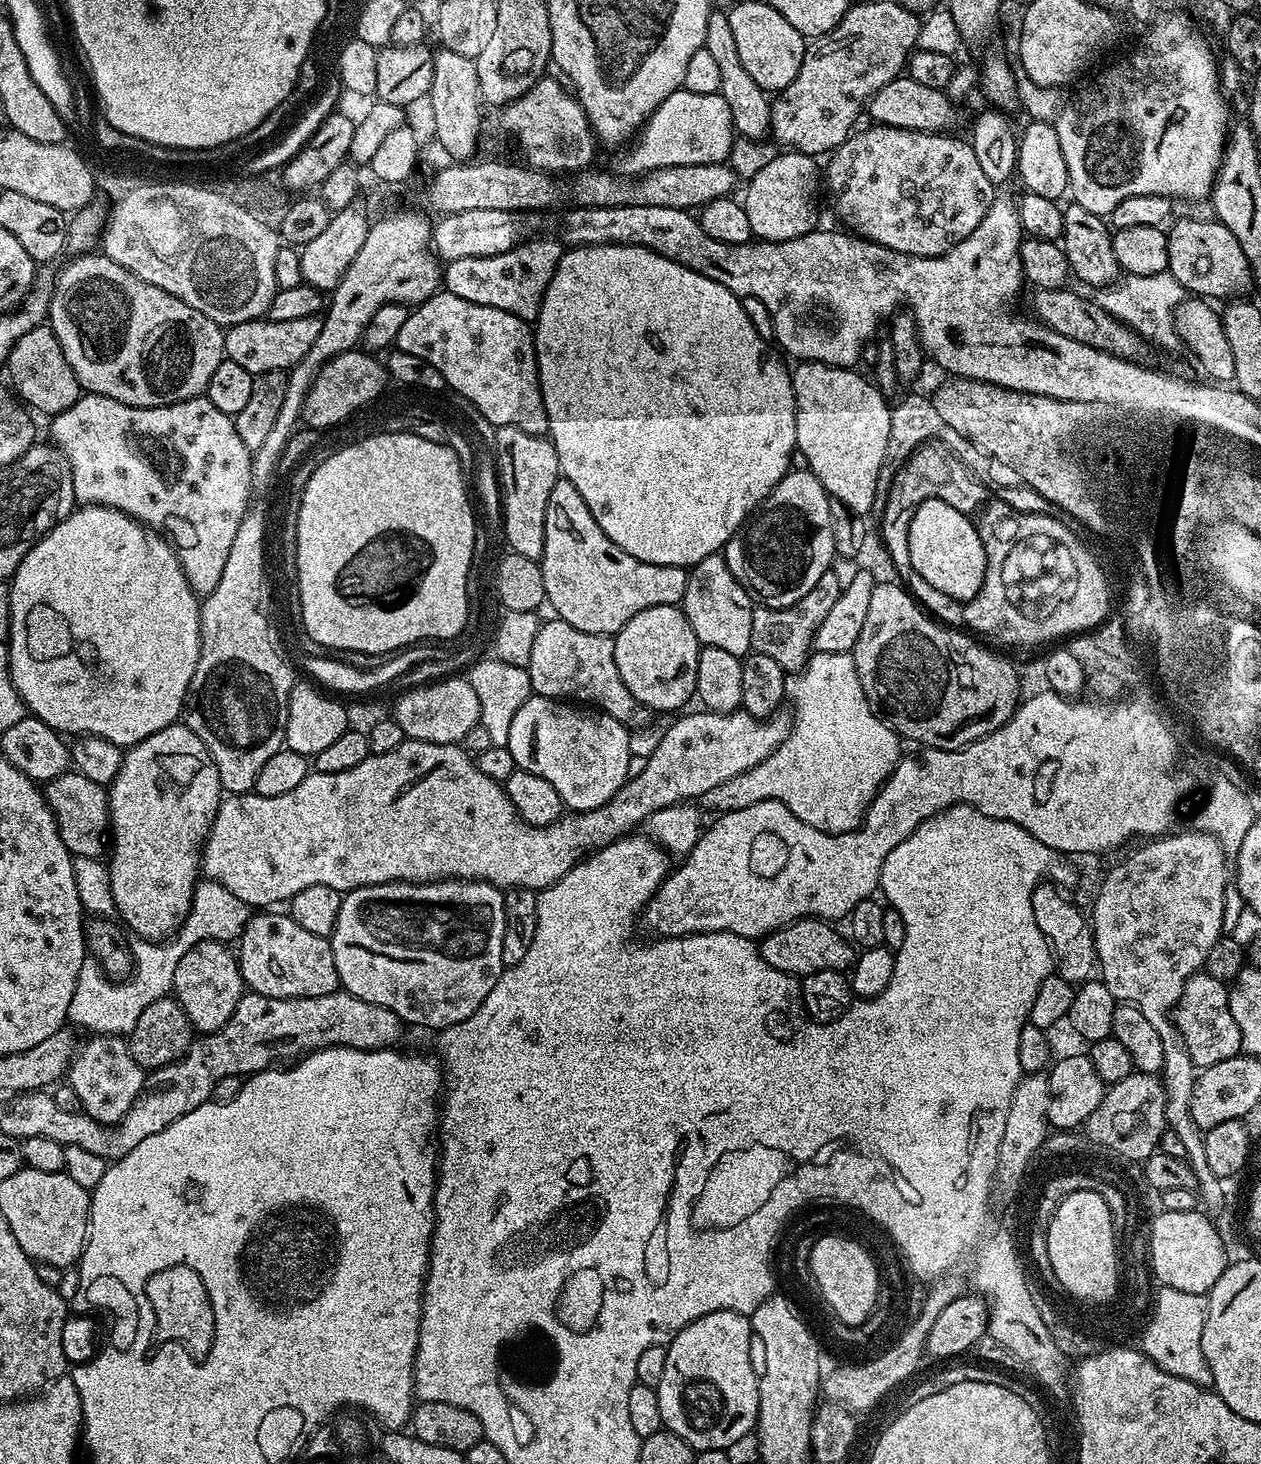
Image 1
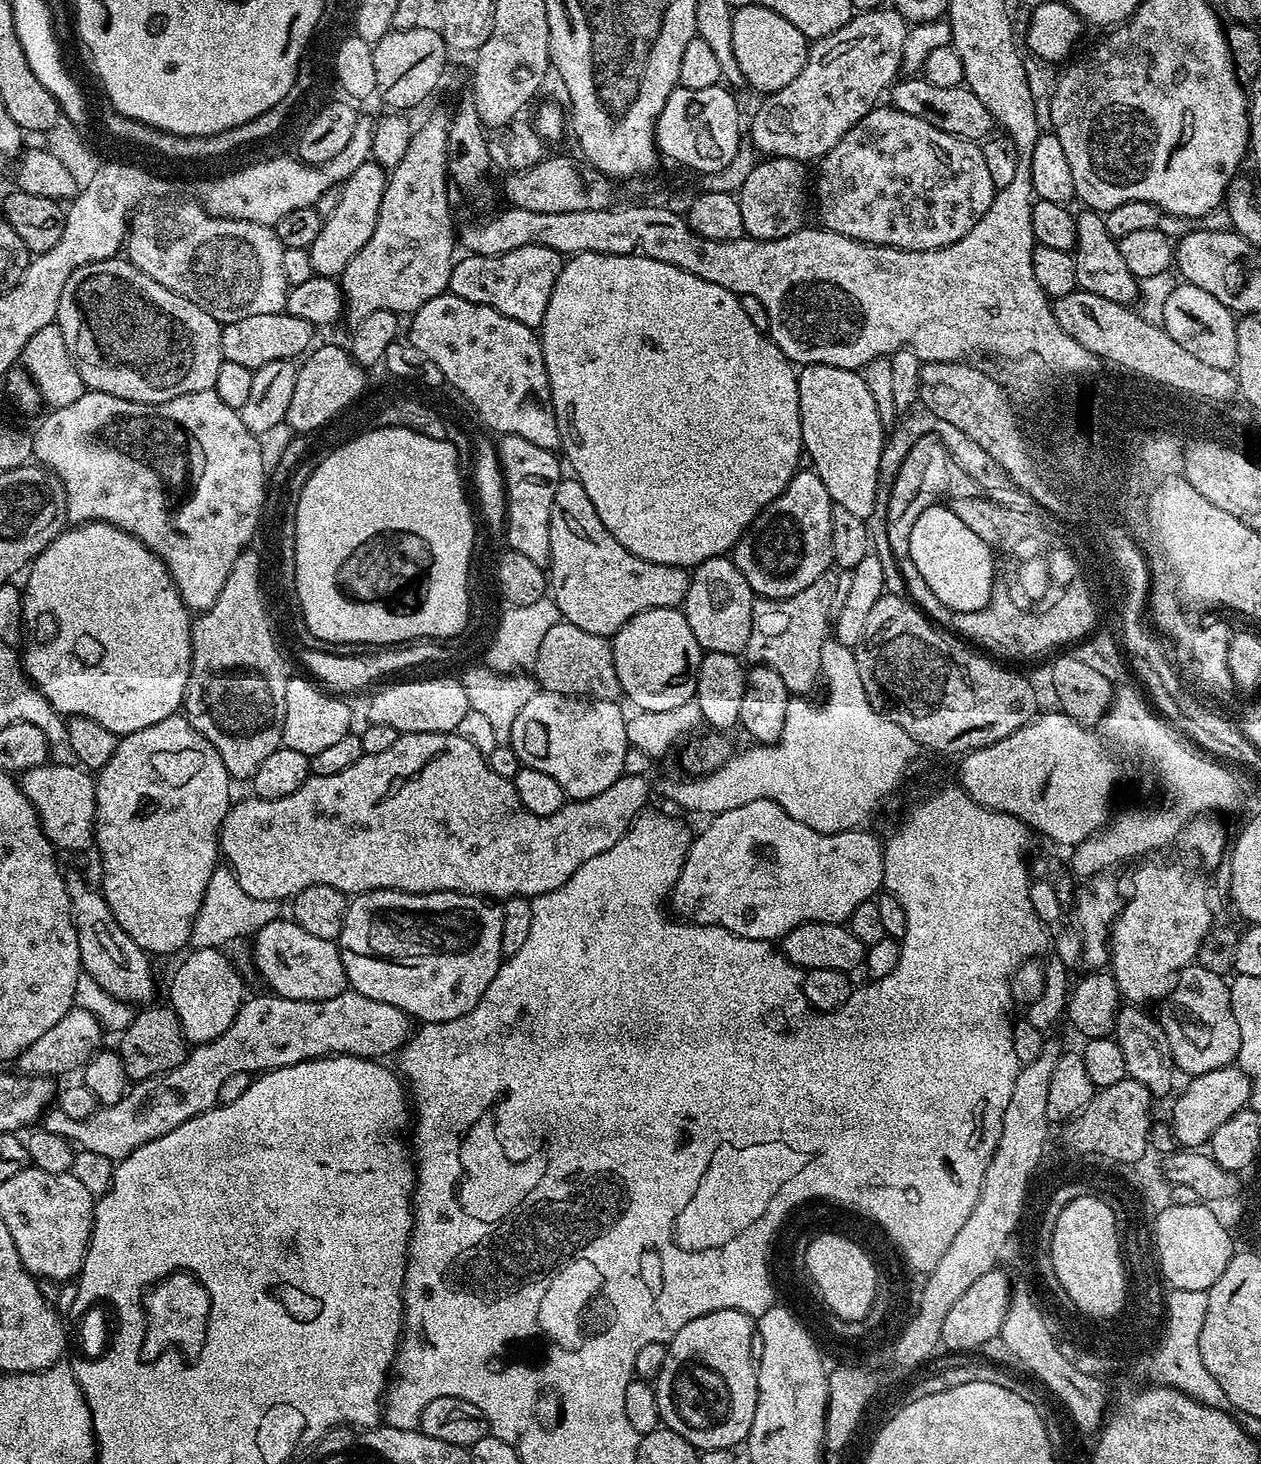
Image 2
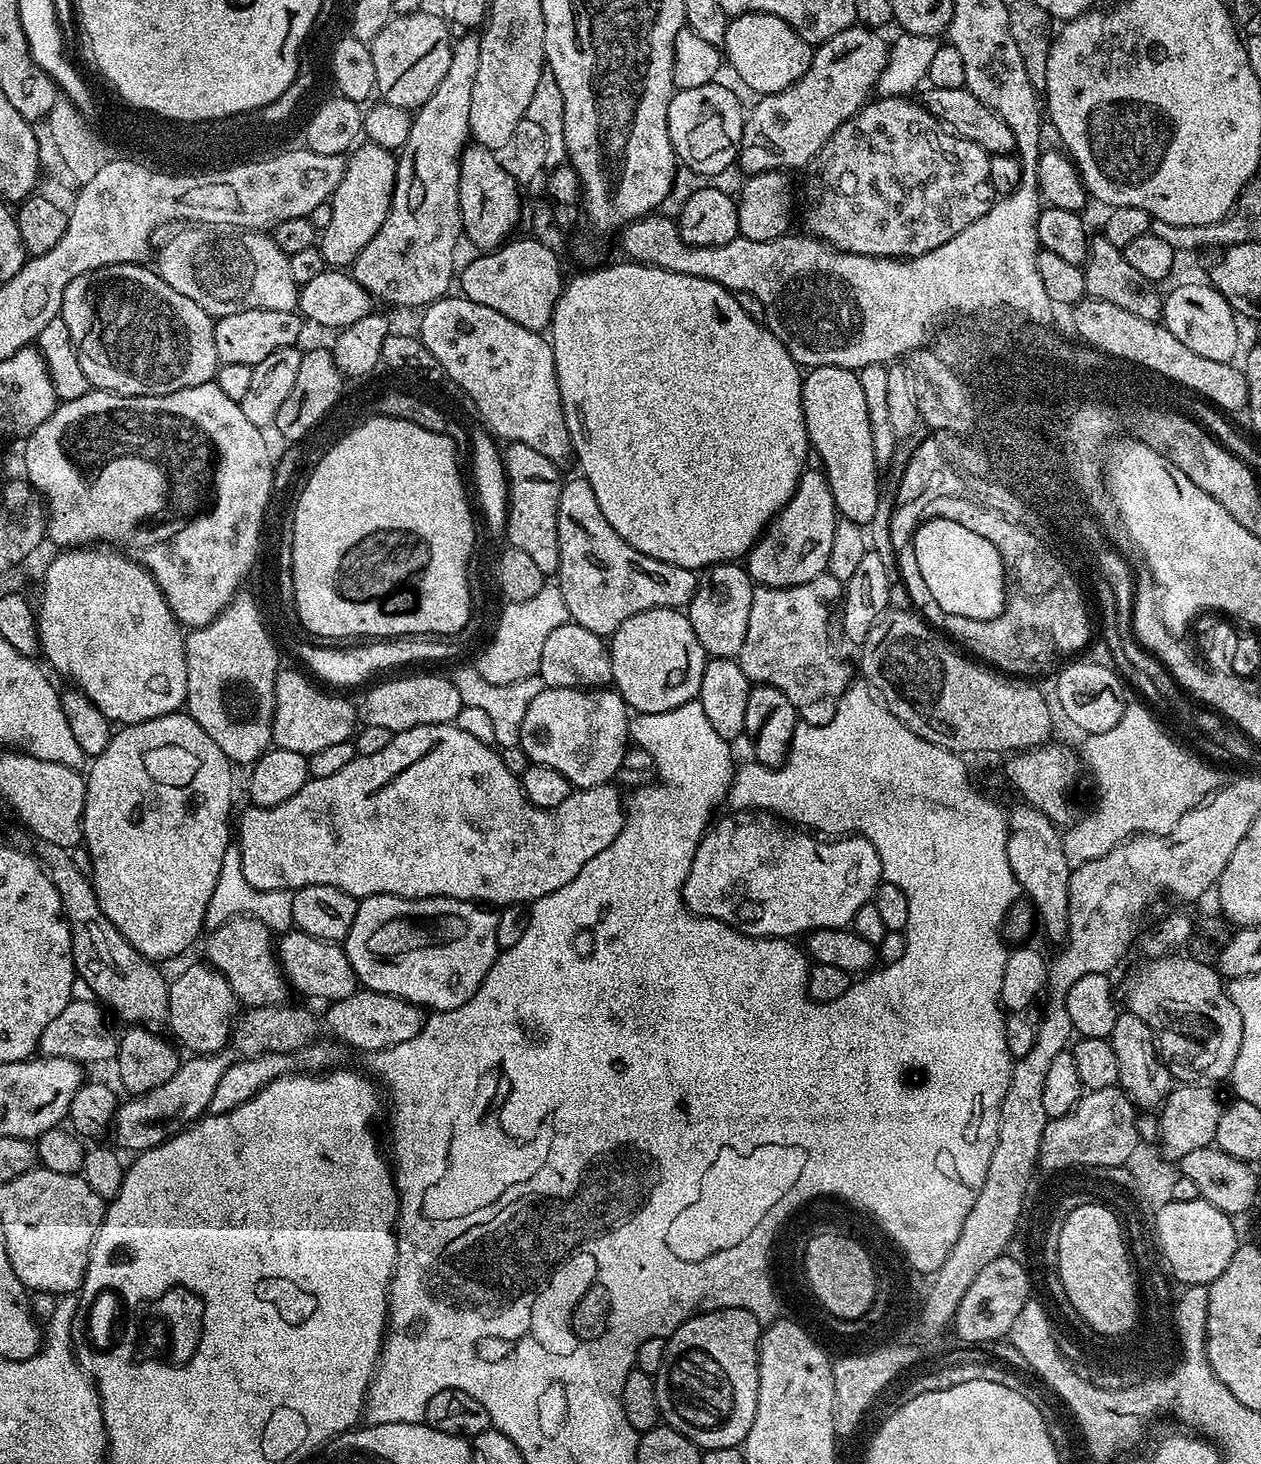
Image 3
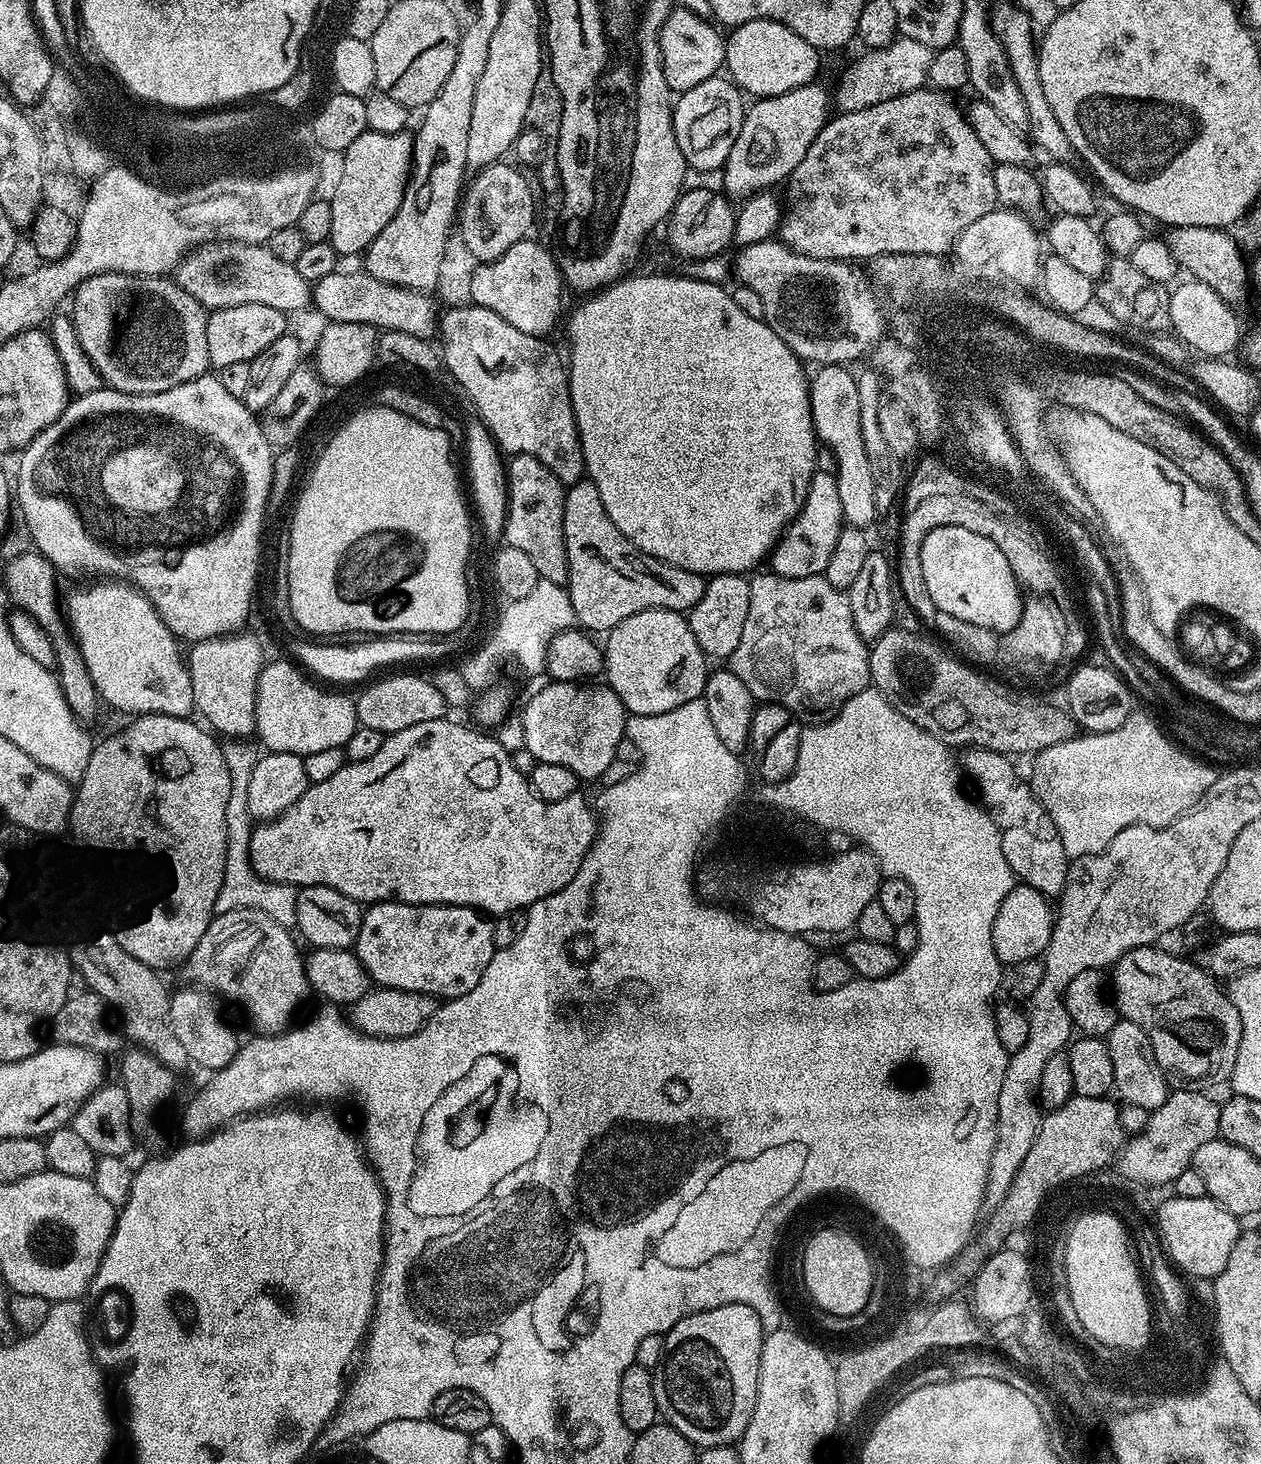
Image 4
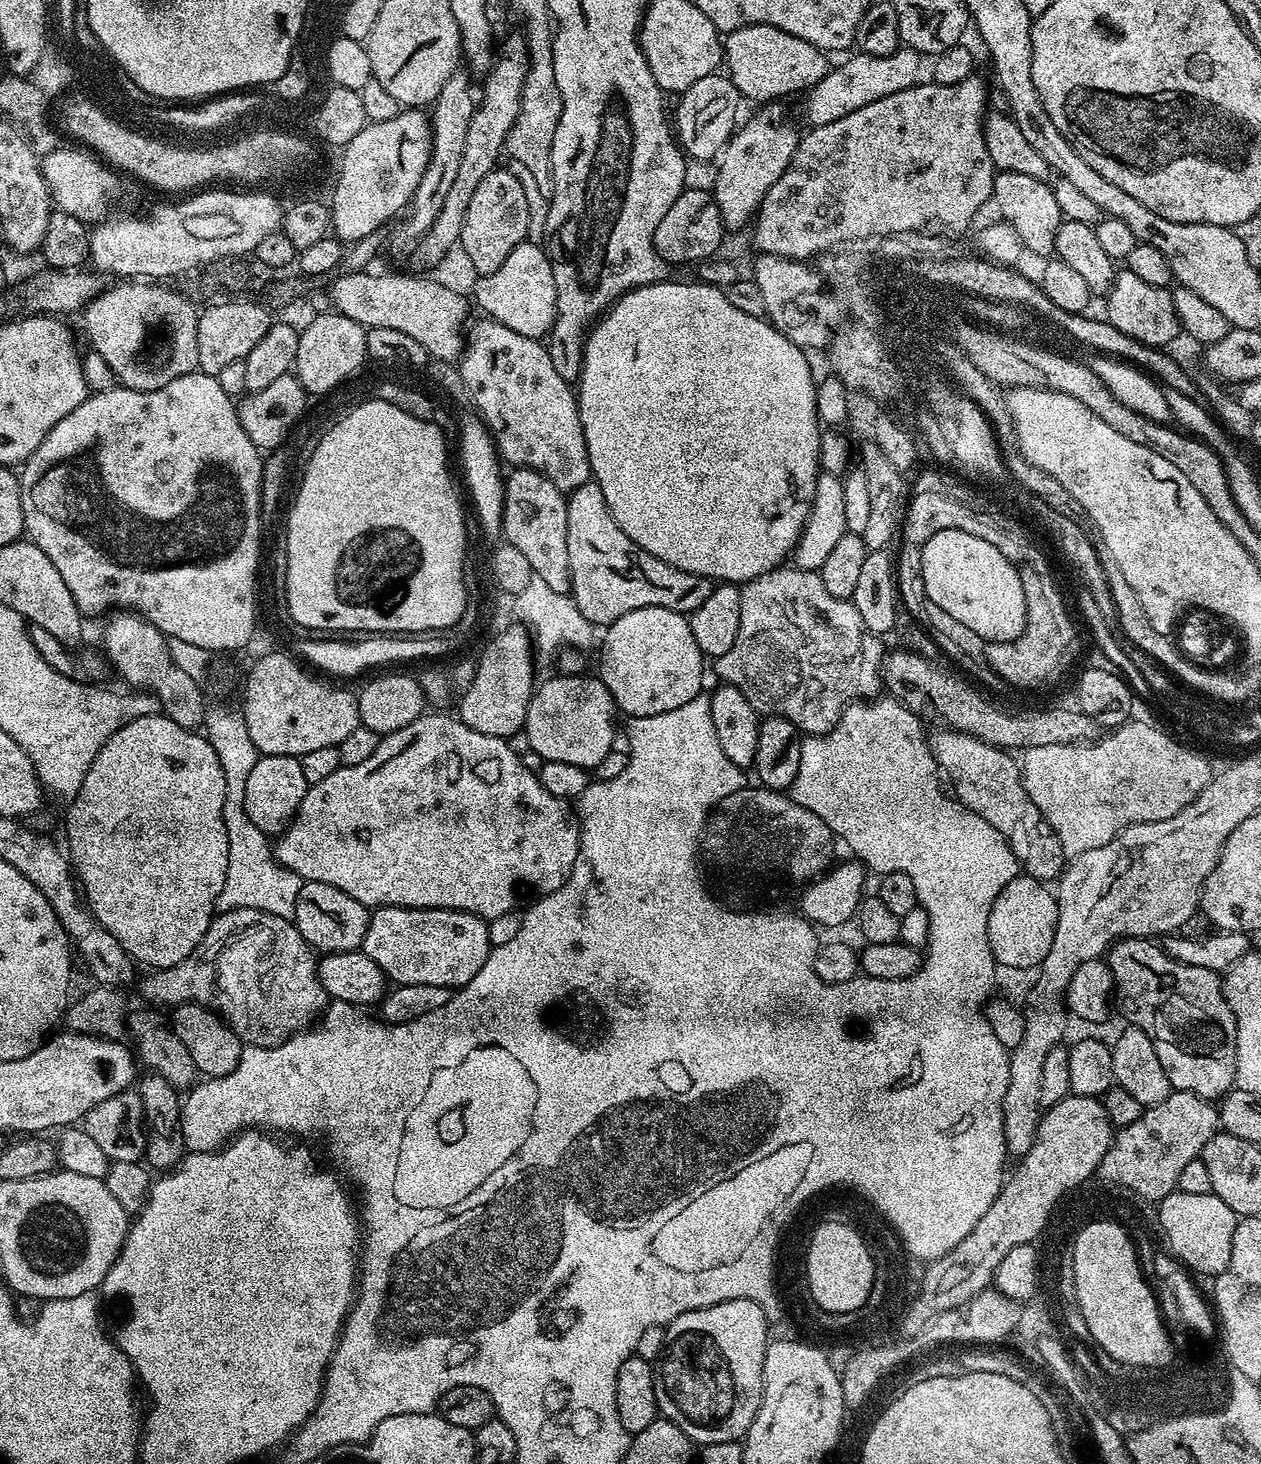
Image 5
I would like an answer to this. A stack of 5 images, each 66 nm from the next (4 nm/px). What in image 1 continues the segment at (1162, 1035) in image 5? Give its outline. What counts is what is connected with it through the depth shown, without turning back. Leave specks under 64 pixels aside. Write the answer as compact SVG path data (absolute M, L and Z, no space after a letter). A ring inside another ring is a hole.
M1201 970L1189 977L1175 1006L1175 1026L1197 1069L1203 1070L1218 1062L1226 1062L1226 1058L1241 1055L1240 1031L1238 1022L1234 1022L1234 1014L1230 1014L1229 991L1227 983Z

